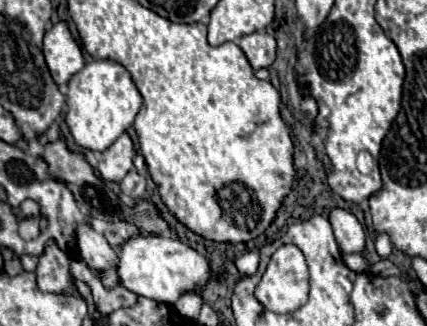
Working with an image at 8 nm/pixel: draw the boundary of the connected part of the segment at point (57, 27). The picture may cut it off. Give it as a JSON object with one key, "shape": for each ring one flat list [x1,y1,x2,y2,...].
{"shape":[[63,20,55,22,51,26,51,30,45,32,43,54,45,54,45,62,49,66,49,72,59,86,67,84,69,78,85,66,83,52,79,48,79,44,75,42,75,38,71,36,67,22,63,22]]}

